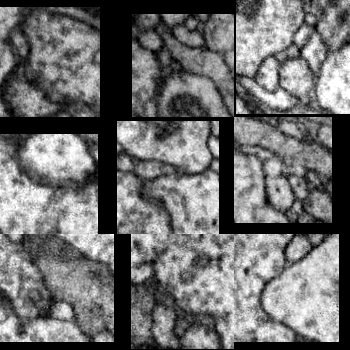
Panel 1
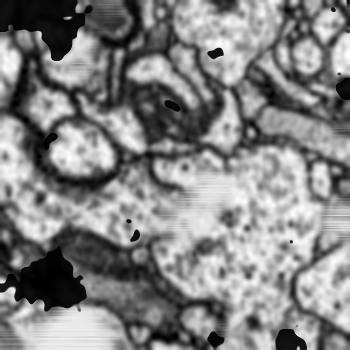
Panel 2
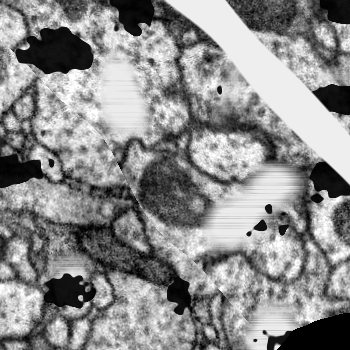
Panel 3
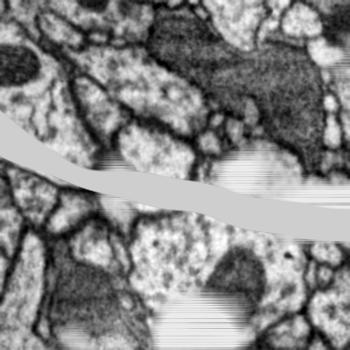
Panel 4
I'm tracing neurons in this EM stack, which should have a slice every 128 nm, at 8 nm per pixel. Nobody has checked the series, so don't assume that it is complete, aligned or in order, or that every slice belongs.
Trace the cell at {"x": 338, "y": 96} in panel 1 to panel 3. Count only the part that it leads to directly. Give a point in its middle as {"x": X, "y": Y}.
{"x": 8, "y": 309}

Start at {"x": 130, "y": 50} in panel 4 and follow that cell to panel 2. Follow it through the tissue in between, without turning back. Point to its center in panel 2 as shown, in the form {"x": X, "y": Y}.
{"x": 154, "y": 93}

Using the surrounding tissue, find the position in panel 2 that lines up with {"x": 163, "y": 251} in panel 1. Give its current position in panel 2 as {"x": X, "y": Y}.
{"x": 166, "y": 235}

